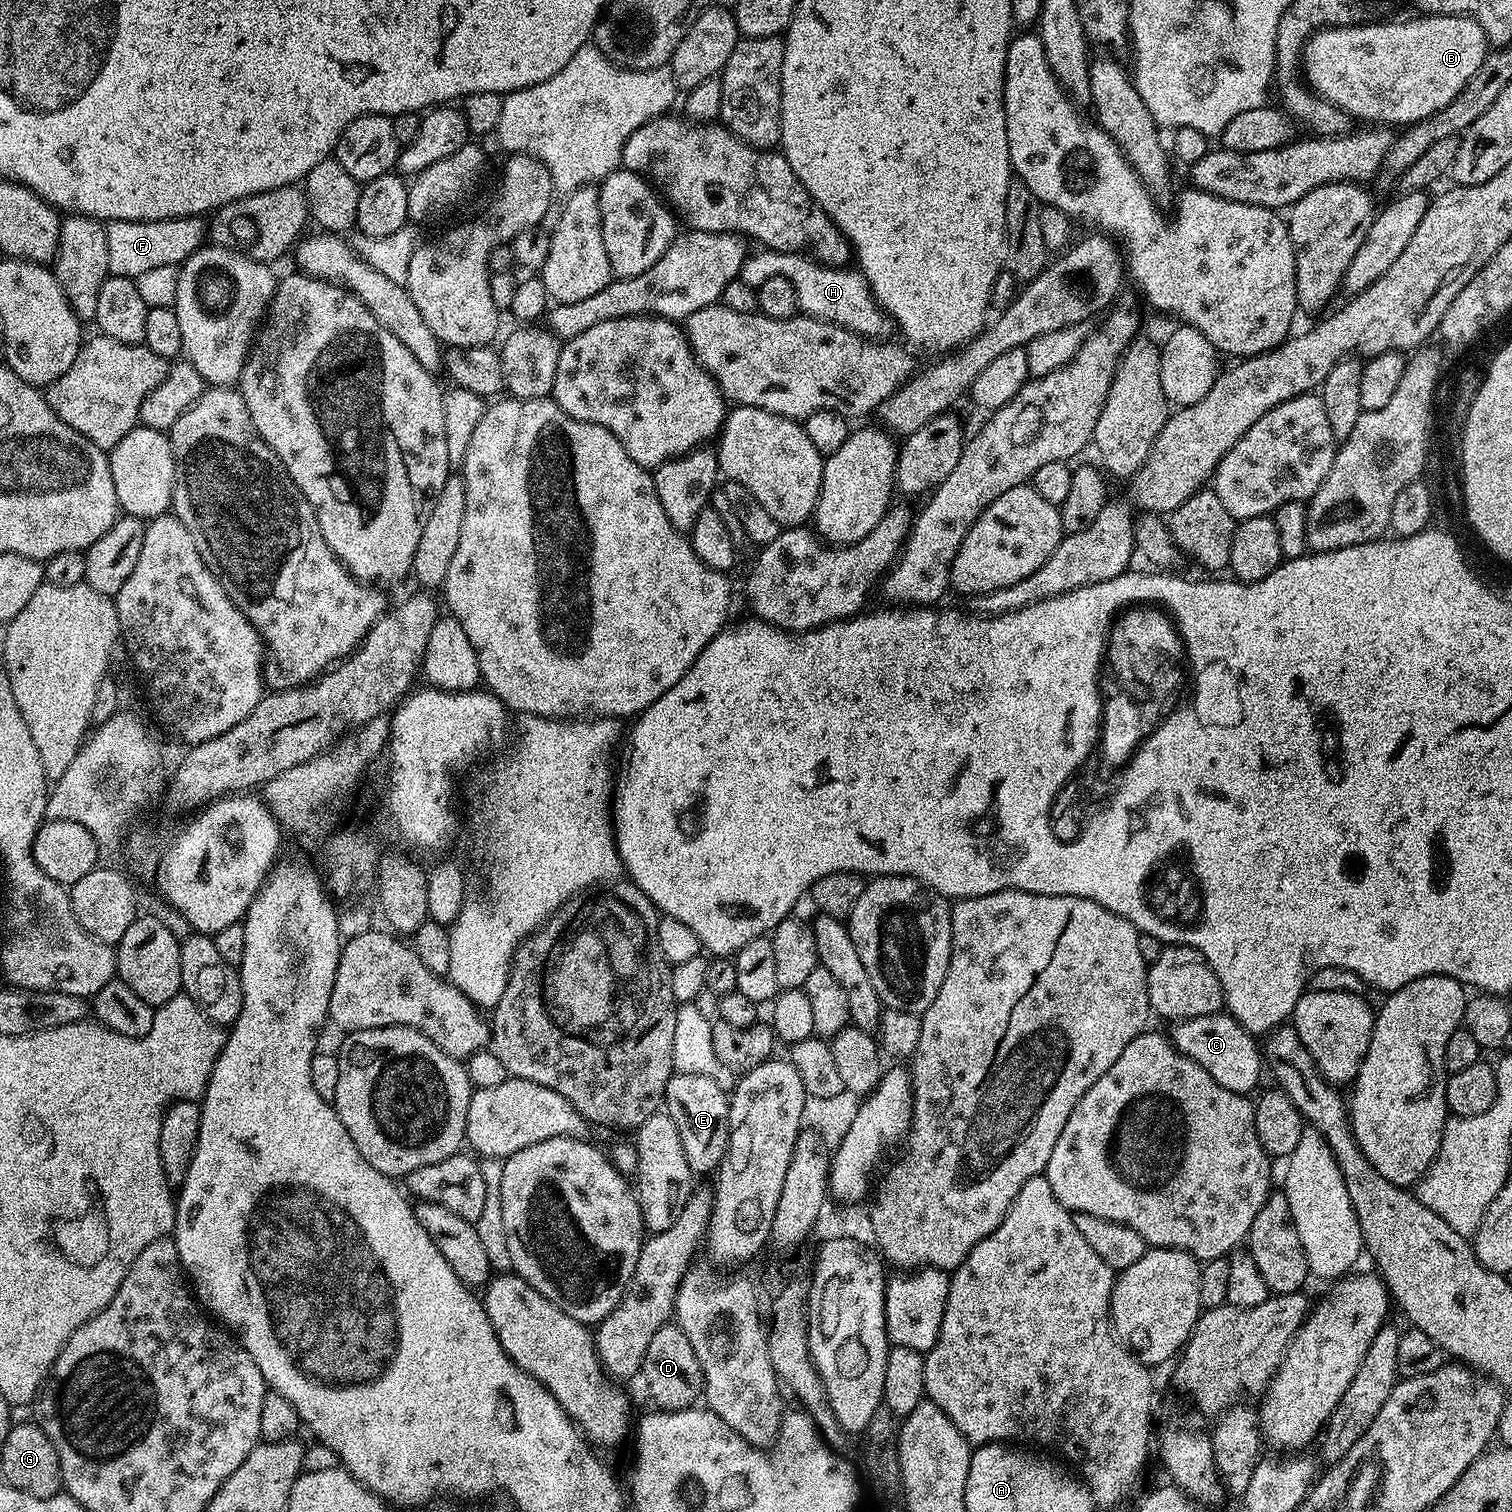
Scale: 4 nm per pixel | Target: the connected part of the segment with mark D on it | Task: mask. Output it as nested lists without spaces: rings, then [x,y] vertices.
[[[669,1322],[654,1334],[654,1339],[650,1341],[650,1350],[646,1350],[646,1358],[642,1369],[642,1381],[648,1387],[648,1392],[652,1395],[652,1400],[657,1409],[666,1412],[677,1412],[683,1408],[693,1407],[701,1399],[704,1390],[704,1375],[702,1366],[698,1362],[698,1354],[694,1354],[694,1346],[690,1346],[690,1338],[681,1330],[680,1325]]]

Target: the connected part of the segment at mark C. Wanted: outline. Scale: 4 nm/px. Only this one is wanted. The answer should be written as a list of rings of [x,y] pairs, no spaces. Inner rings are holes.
[[[1219,1011],[1209,1016],[1177,1020],[1173,1028],[1176,1029],[1170,1032],[1170,1039],[1176,1049],[1198,1066],[1202,1066],[1202,1070],[1206,1070],[1210,1078],[1218,1082],[1218,1086],[1226,1086],[1226,1090],[1245,1094],[1257,1091],[1260,1068],[1262,1072],[1262,1048],[1257,1037],[1245,1030],[1233,1016]]]

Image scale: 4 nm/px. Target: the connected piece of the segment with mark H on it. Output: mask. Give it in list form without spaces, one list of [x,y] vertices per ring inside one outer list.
[[[756,250],[745,260],[738,277],[746,286],[757,288],[766,282],[766,278],[781,276],[794,286],[794,294],[798,294],[798,306],[805,316],[814,320],[825,320],[839,328],[850,330],[868,340],[887,341],[891,332],[897,331],[898,325],[874,298],[870,286],[858,270],[851,272],[851,267],[831,268],[828,264],[820,264],[817,260],[798,252],[773,252]]]

